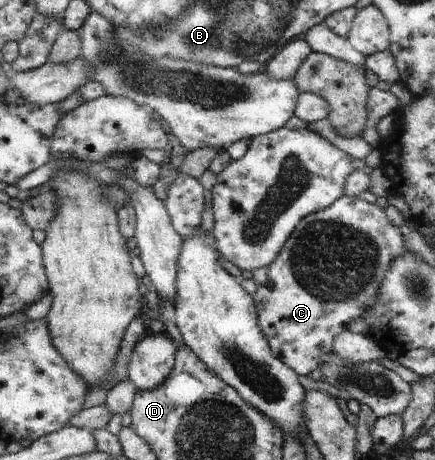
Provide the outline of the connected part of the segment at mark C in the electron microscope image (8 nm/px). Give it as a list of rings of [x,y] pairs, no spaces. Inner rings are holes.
[[[344,195],[331,207],[301,220],[280,255],[269,266],[267,285],[258,286],[252,294],[260,313],[261,329],[272,346],[272,352],[281,361],[299,375],[309,375],[323,365],[322,359],[333,351],[337,336],[347,331],[351,321],[365,317],[368,309],[380,299],[385,271],[396,257],[406,252],[401,230],[391,225],[385,209],[357,196]]]

